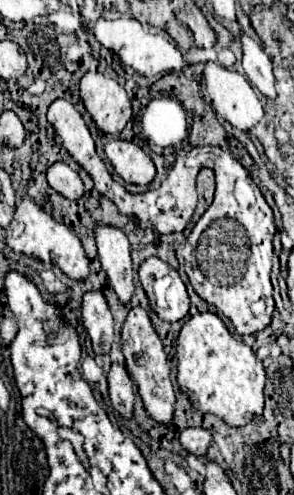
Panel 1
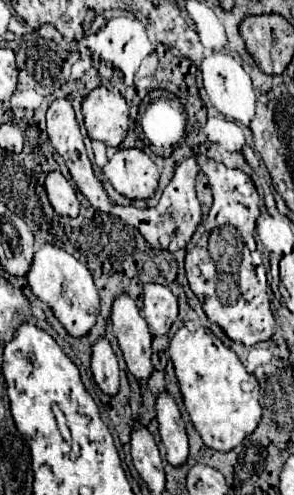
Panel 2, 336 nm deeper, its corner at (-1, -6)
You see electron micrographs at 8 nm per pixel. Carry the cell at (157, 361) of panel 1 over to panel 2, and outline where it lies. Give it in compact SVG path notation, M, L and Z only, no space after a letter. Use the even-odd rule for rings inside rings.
M161 393L157 397L157 421L159 421L159 435L167 451L167 461L173 467L183 465L189 457L187 433L185 433L181 413L175 401L167 393Z

